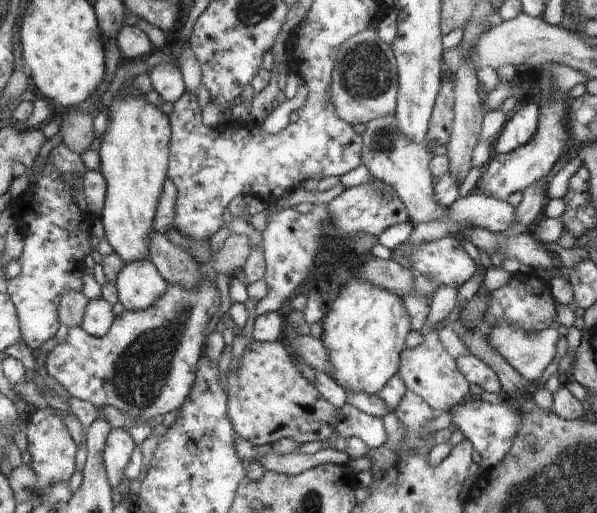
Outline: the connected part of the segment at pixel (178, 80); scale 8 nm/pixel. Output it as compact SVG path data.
M172 62L156 64L147 69L154 91L160 94L164 101L174 103L185 92L184 80L180 68Z

